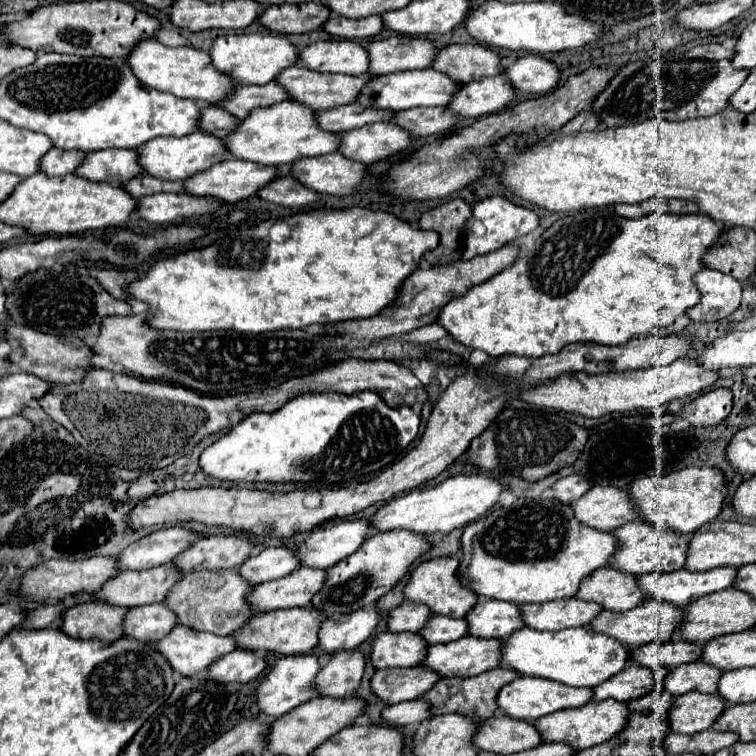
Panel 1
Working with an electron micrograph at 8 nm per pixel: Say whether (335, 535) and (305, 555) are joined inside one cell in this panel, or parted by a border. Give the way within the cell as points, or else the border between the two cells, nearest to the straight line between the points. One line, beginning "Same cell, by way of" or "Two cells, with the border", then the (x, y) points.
Same cell, by way of (315, 556)

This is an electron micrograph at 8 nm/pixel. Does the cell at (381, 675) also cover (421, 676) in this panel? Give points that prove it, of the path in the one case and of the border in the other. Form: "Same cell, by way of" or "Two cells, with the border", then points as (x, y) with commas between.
Same cell, by way of (382, 674)

